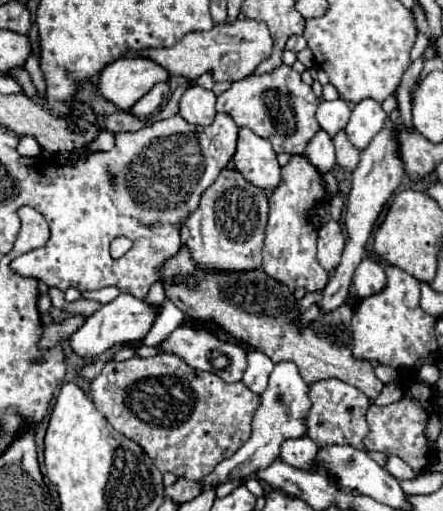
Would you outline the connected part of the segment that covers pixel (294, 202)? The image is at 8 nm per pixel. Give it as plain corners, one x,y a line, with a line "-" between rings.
293,155
291,161
281,171
281,183
275,187
269,197
269,221
265,229
265,247
263,247
263,271
285,283
291,291
303,287
307,293
323,291
329,281
329,273
319,265
317,253
317,223
309,219
309,213
315,205
327,201
327,189
321,173
313,167
307,157

